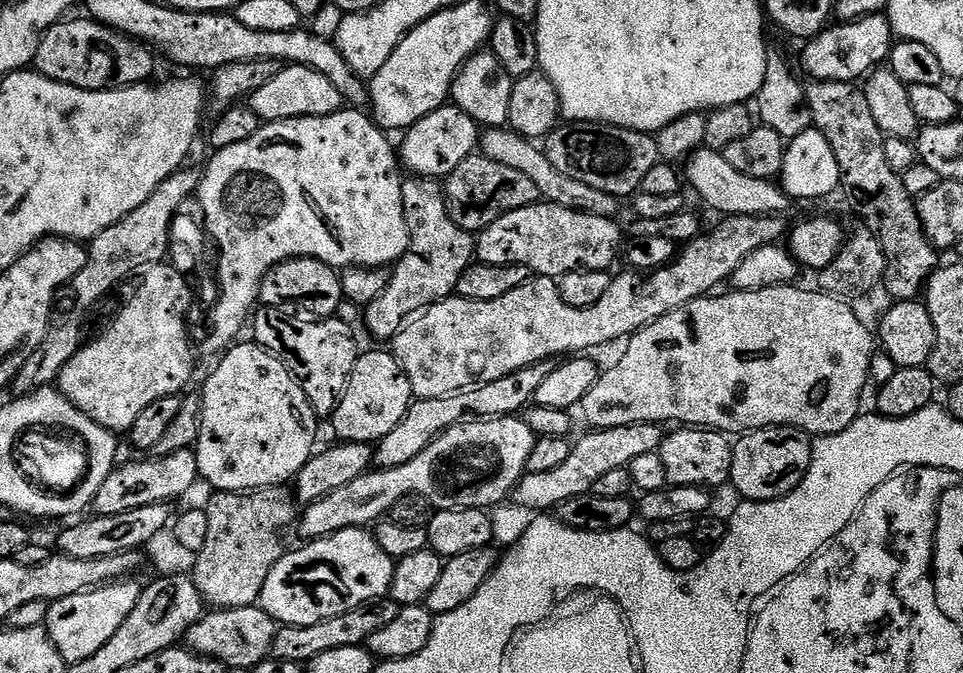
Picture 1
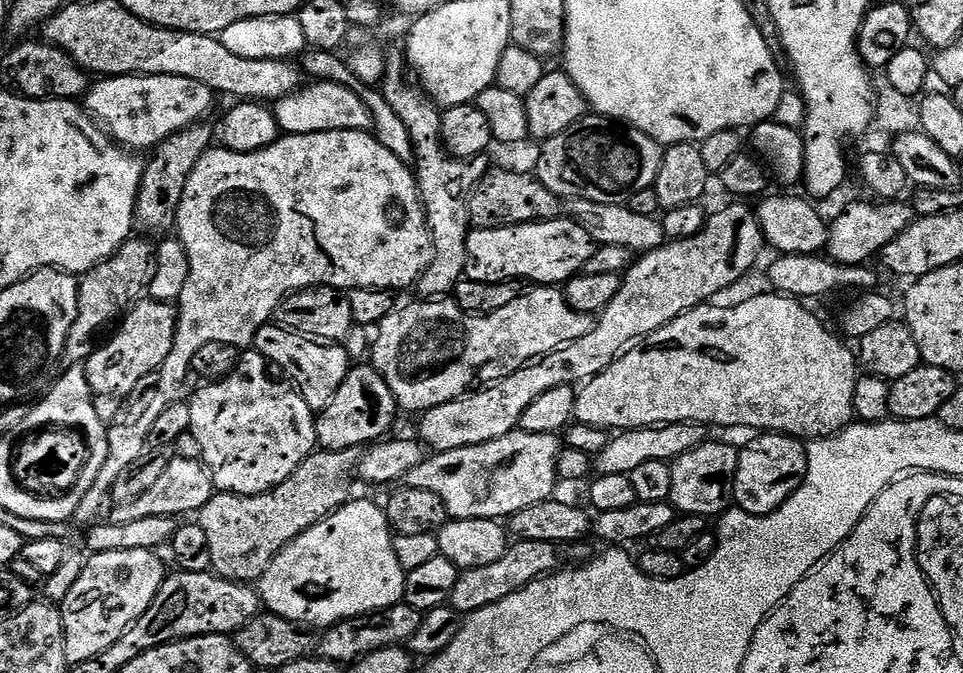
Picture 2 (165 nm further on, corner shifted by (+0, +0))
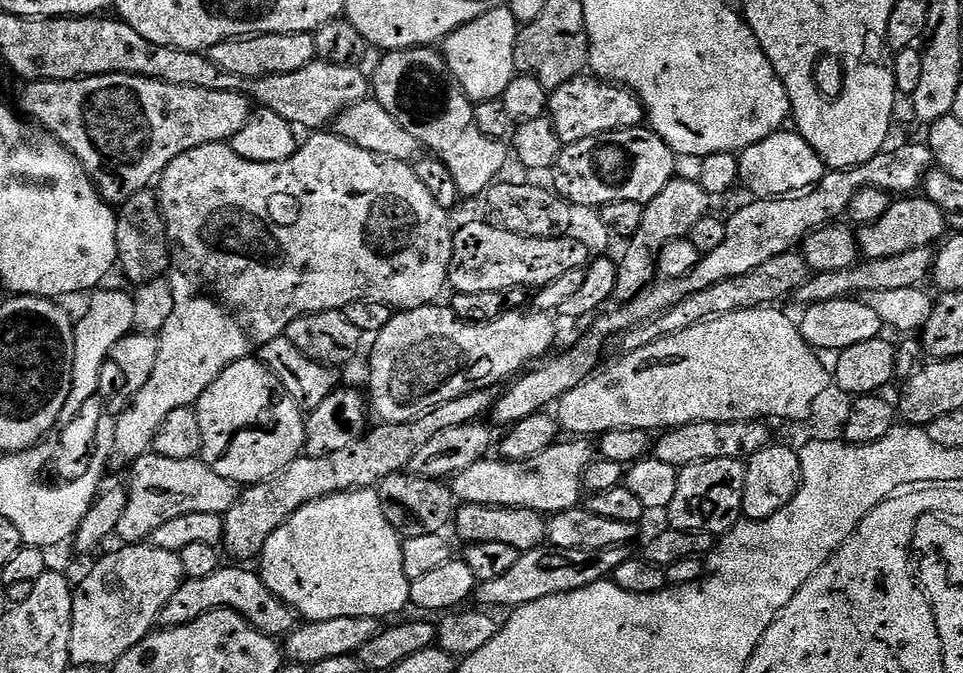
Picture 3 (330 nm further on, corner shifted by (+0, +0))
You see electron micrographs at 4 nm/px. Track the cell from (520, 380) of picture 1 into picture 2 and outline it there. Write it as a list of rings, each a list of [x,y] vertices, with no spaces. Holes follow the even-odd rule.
[[[744,202],[728,203],[732,204],[726,205],[721,212],[713,211],[709,215],[706,226],[702,226],[702,230],[698,234],[694,234],[694,238],[669,240],[661,248],[643,253],[623,273],[618,294],[614,294],[614,302],[610,302],[610,306],[606,306],[606,310],[595,317],[591,332],[574,342],[570,342],[566,347],[559,348],[557,352],[546,354],[530,364],[524,364],[514,374],[497,380],[494,384],[473,390],[466,396],[458,397],[457,400],[442,402],[442,406],[434,406],[419,417],[419,439],[433,453],[437,453],[458,450],[466,446],[478,446],[482,442],[490,442],[494,438],[502,438],[506,434],[515,432],[519,429],[523,412],[541,394],[546,394],[550,390],[555,390],[558,386],[566,386],[567,384],[583,385],[598,374],[602,374],[602,370],[609,368],[633,344],[650,334],[654,334],[662,326],[674,322],[674,318],[686,314],[692,308],[697,308],[699,304],[715,301],[719,292],[724,292],[731,284],[738,283],[759,262],[760,255],[766,252],[764,231],[755,211],[751,207],[747,208],[744,205],[747,203]]]

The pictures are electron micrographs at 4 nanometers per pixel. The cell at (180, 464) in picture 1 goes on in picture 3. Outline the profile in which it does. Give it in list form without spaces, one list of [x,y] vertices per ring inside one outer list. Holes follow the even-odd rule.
[[[155,454],[139,456],[131,465],[132,481],[126,484],[128,501],[126,511],[115,530],[125,545],[147,541],[170,518],[182,518],[182,514],[223,514],[234,506],[238,495],[237,485],[222,474],[214,474],[203,459],[179,460],[162,458]]]

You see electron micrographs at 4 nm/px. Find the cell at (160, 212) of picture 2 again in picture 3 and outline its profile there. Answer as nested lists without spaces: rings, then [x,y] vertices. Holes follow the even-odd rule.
[[[155,191],[139,192],[134,194],[134,198],[119,205],[116,212],[116,258],[118,268],[133,280],[133,285],[149,284],[152,280],[165,275],[170,264],[168,235]]]

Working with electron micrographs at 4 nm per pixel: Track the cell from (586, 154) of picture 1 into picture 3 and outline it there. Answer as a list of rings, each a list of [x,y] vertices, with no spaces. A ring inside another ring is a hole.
[[[641,126],[614,130],[606,134],[594,134],[590,138],[582,138],[582,142],[563,145],[550,175],[556,183],[554,185],[556,195],[577,209],[599,210],[610,202],[638,202],[646,206],[654,198],[658,198],[658,194],[662,194],[662,190],[666,190],[666,186],[677,175],[676,163],[678,163],[676,153],[670,150],[670,146],[666,146],[666,142],[662,142],[659,134],[653,132],[651,127]]]

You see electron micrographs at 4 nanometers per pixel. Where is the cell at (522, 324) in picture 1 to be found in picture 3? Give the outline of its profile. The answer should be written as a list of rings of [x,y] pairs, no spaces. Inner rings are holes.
[[[435,303],[397,311],[392,321],[381,332],[375,333],[372,357],[368,360],[368,384],[372,387],[370,408],[375,415],[376,412],[380,415],[379,419],[383,423],[408,424],[423,412],[450,402],[450,398],[462,398],[483,388],[491,389],[492,384],[506,379],[507,376],[515,377],[533,362],[543,361],[553,351],[551,348],[556,340],[556,324],[549,313],[509,310],[502,318],[485,324],[474,324],[457,316],[451,307],[440,307],[439,303]]]

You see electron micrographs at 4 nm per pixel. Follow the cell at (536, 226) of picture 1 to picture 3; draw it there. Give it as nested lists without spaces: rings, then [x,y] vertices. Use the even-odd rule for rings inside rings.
[[[477,222],[464,224],[455,229],[452,238],[452,265],[448,271],[449,285],[456,292],[485,292],[486,290],[523,289],[523,284],[543,286],[570,270],[578,270],[589,263],[588,248],[580,240],[561,238],[559,240],[539,240],[510,234],[494,226]]]

